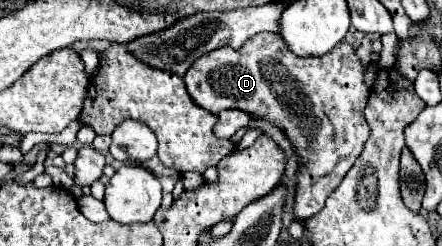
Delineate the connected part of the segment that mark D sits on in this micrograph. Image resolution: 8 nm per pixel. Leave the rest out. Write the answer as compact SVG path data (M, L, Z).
M257 33L237 51L221 47L199 57L185 73L185 85L191 99L209 113L243 109L253 117L275 123L287 133L303 163L295 215L309 219L325 207L327 197L353 167L369 139L363 111L371 91L361 79L363 71L365 67L359 63L355 49L345 41L321 59L297 59L297 55L285 51L285 43L281 43L277 33Z

